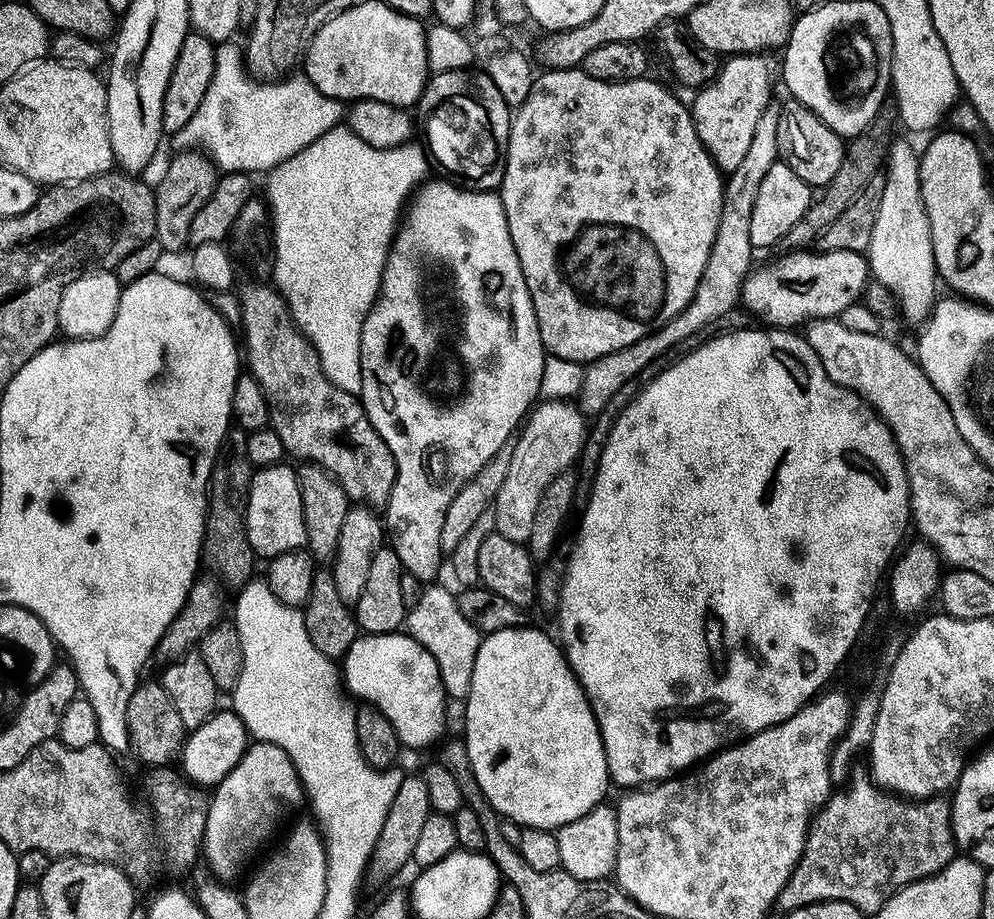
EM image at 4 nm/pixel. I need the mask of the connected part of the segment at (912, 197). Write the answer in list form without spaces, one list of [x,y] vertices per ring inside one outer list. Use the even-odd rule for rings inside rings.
[[[893,139],[882,179],[884,189],[880,195],[878,214],[874,218],[874,234],[870,234],[870,246],[866,253],[868,270],[873,281],[892,292],[899,315],[904,315],[910,323],[920,326],[931,316],[938,299],[938,277],[934,246],[930,238],[930,222],[922,202],[920,156],[917,149],[915,152],[906,141]]]

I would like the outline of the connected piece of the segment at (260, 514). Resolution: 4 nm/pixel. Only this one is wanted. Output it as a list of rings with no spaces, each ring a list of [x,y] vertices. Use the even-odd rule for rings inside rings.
[[[281,462],[270,466],[269,468],[261,468],[255,473],[252,477],[252,485],[248,491],[248,514],[244,517],[246,526],[248,527],[248,537],[250,538],[250,546],[252,547],[253,552],[256,553],[257,557],[260,558],[271,558],[277,556],[278,554],[286,554],[290,550],[295,548],[304,548],[308,543],[308,535],[306,534],[306,518],[302,514],[302,494],[298,490],[298,482],[296,481],[296,468],[290,466],[287,468],[287,463]]]

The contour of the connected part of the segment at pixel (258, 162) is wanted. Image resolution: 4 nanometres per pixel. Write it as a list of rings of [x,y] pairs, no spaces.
[[[236,42],[217,43],[216,65],[210,90],[206,90],[202,98],[202,106],[198,106],[198,114],[194,114],[194,118],[190,118],[186,126],[182,126],[178,140],[181,140],[184,146],[199,146],[203,149],[208,159],[221,173],[267,174],[318,138],[322,138],[322,134],[337,127],[345,116],[345,105],[330,96],[324,96],[322,90],[318,90],[318,86],[314,86],[314,82],[310,82],[307,76],[288,74],[271,82],[261,82],[250,75],[241,45],[239,48]]]

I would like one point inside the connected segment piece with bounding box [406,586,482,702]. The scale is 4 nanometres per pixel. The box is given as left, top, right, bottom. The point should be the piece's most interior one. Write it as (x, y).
(435, 622)

